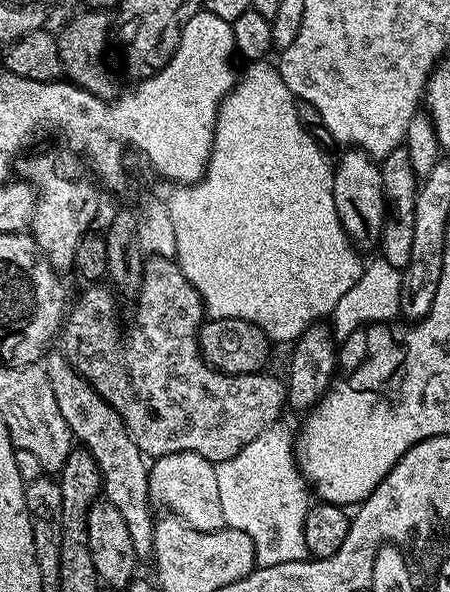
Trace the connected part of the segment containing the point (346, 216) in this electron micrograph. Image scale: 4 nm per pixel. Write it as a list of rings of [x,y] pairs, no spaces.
[[[343,150],[332,170],[332,201],[336,201],[336,213],[344,233],[359,252],[369,247],[377,248],[382,237],[382,222],[386,220],[386,202],[382,196],[382,173],[379,164],[364,151]]]

